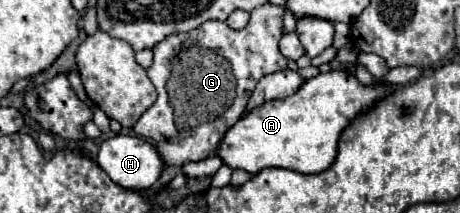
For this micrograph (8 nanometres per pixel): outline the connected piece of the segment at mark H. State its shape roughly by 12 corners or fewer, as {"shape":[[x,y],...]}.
{"shape":[[117,134],[97,164],[117,186],[145,190],[163,172],[147,140]]}

